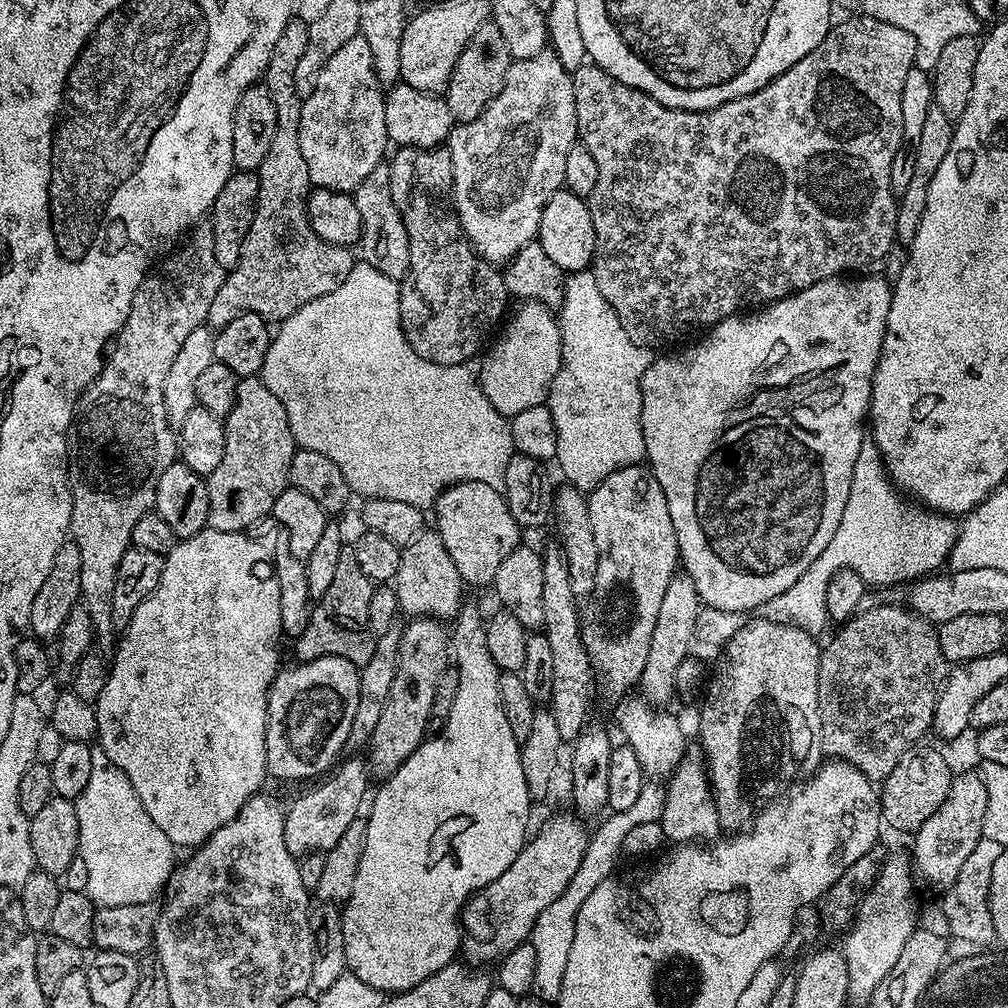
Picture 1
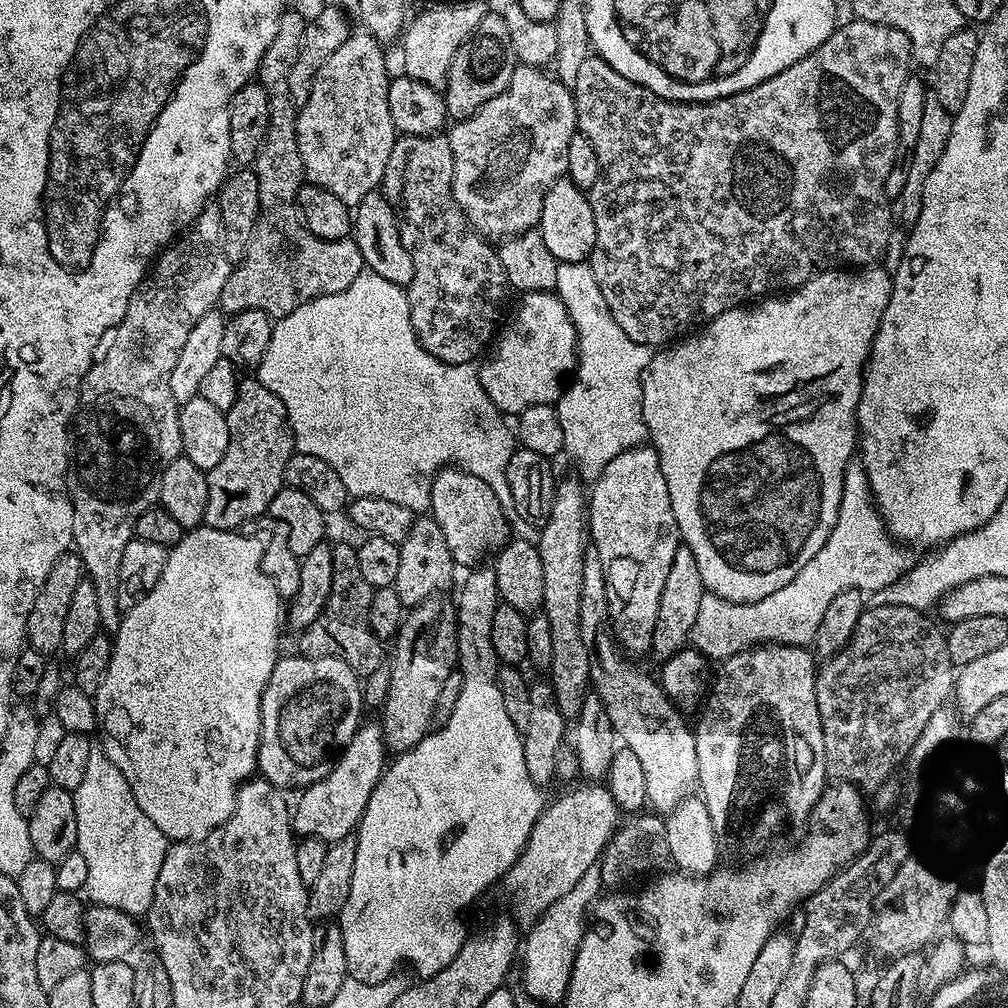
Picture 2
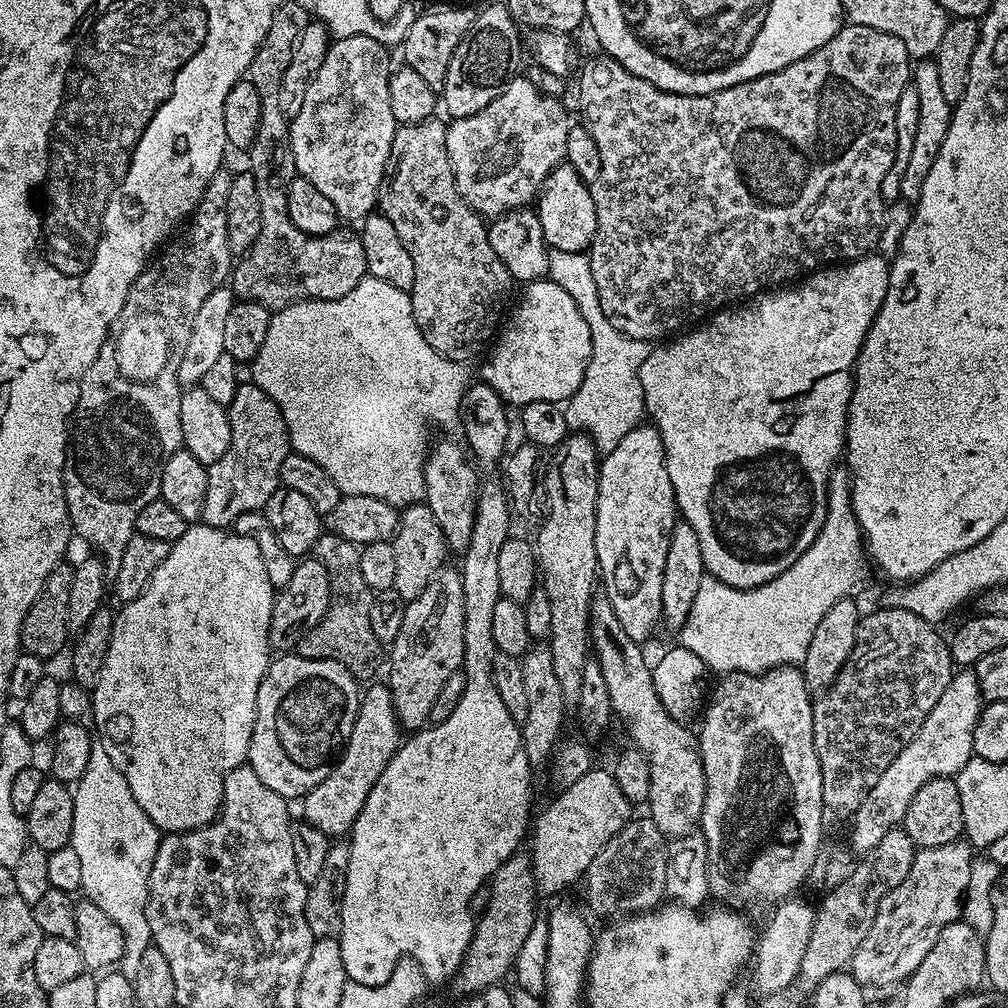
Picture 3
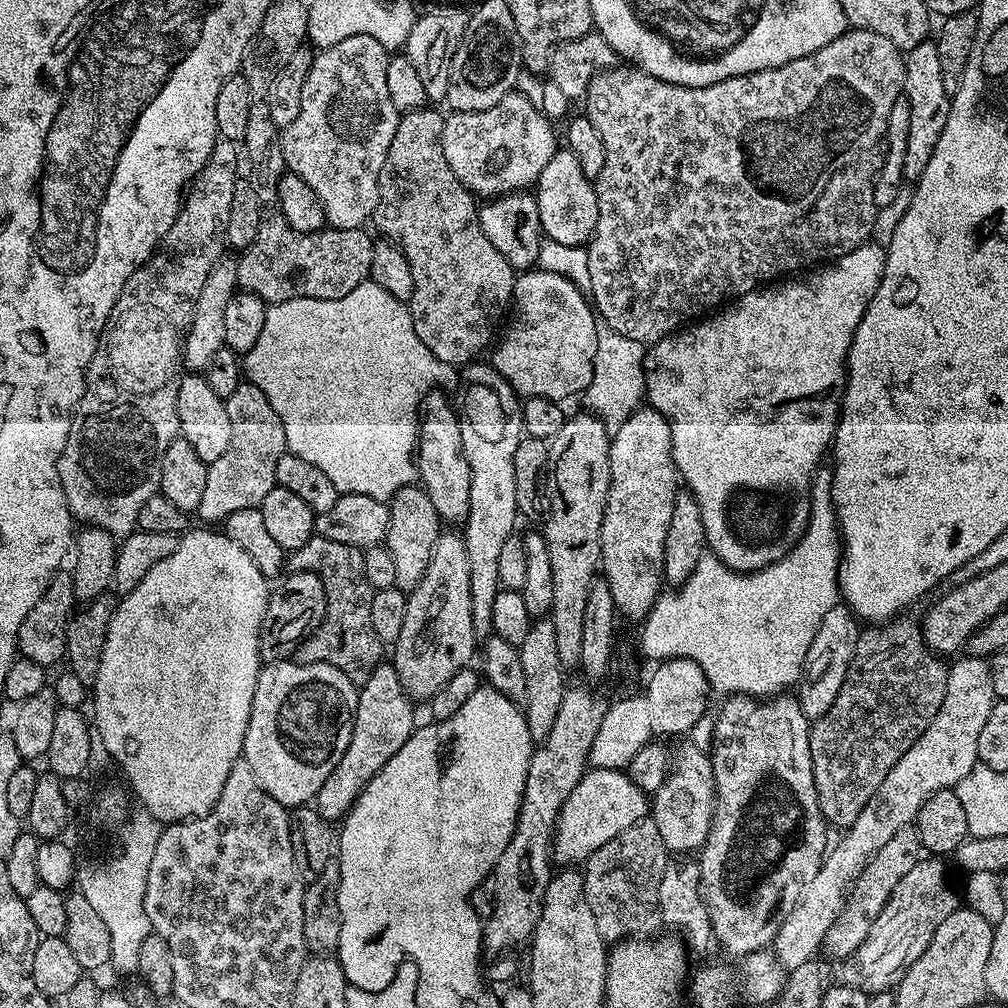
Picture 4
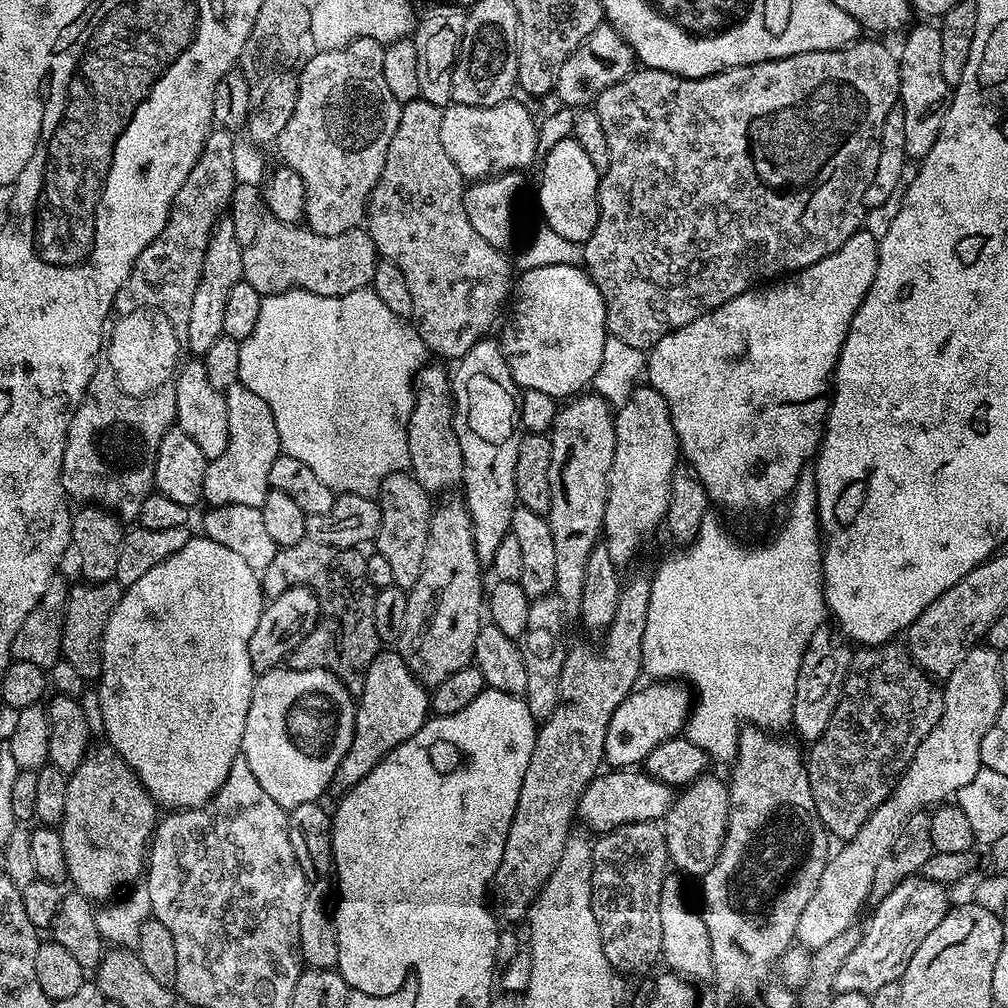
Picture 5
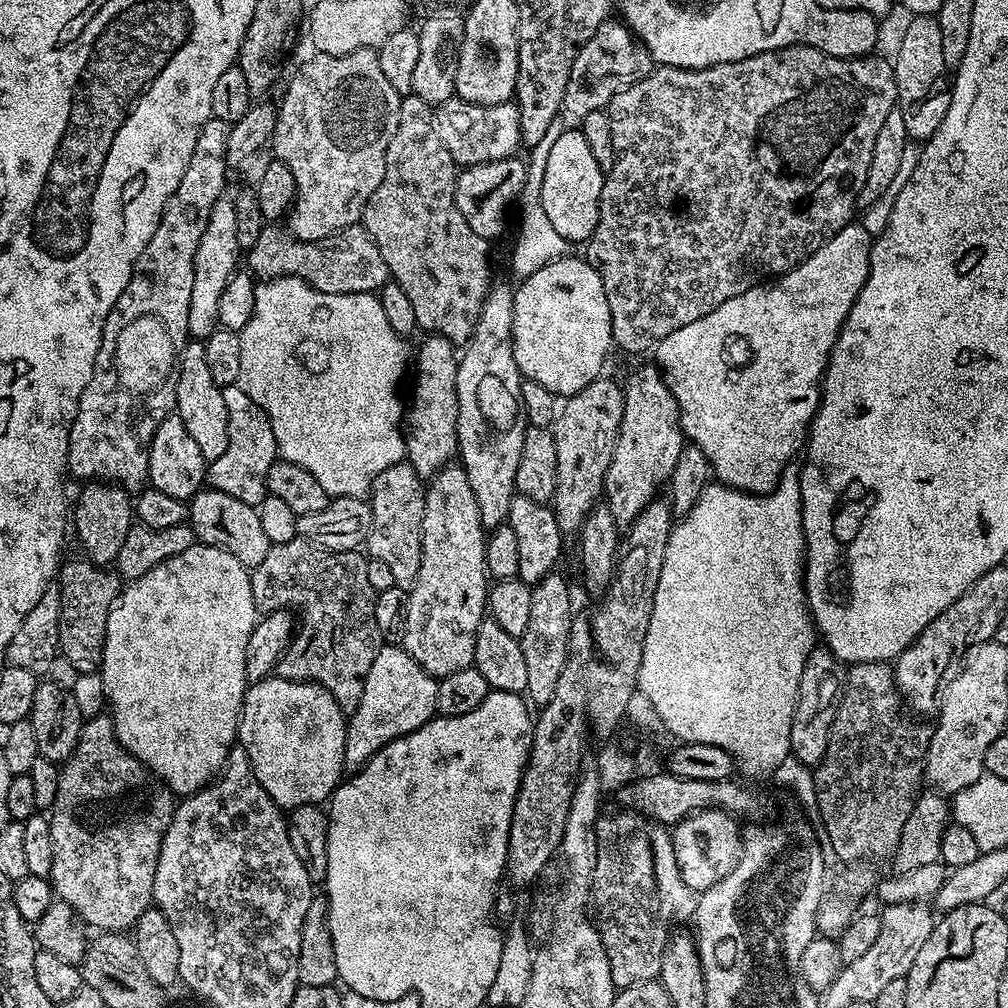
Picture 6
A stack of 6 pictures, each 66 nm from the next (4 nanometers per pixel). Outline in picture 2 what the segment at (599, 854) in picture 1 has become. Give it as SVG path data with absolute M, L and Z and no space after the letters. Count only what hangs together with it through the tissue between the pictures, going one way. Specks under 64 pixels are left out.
M599 867L586 870L577 885L569 893L564 894L558 902L554 902L553 906L540 916L539 922L527 931L522 944L520 964L524 986L522 990L525 995L534 998L541 1005L556 1004L558 1006L563 1003L564 996L568 992L573 958L576 957L577 947L584 936L589 908L601 895L602 889Z

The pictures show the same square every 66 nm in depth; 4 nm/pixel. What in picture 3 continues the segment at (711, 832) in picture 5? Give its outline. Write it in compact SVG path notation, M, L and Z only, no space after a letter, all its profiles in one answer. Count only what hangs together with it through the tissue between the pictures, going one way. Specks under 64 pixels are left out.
M603 590L593 591L592 600L589 602L588 614L588 638L594 659L601 667L603 681L606 682L607 693L615 719L620 719L624 723L624 728L628 731L628 736L633 745L641 748L650 762L650 794L646 801L647 815L662 830L665 838L675 838L687 836L700 823L702 806L704 805L704 791L706 782L704 781L704 771L702 770L702 758L700 757L700 746L697 737L694 735L687 723L675 720L667 713L662 702L658 698L658 690L654 688L654 678L650 660L644 657L644 648L622 630L622 622L618 622L618 614L610 606L610 598Z

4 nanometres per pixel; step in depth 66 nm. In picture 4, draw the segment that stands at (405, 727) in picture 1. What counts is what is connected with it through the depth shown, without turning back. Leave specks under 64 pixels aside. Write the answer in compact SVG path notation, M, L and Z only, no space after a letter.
M445 531L438 538L436 548L430 558L430 566L418 582L418 586L407 593L408 605L406 606L406 618L402 621L402 634L398 634L394 647L391 649L390 663L396 669L398 678L402 682L404 692L411 696L413 701L431 701L442 686L458 670L469 667L473 663L472 655L478 652L478 637L472 625L472 611L470 610L470 562L466 558L466 546L463 535Z

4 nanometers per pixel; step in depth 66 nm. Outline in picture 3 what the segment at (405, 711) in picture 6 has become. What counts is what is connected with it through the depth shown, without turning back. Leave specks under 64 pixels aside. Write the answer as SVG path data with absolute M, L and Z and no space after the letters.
M369 683L363 689L360 709L354 718L354 730L350 730L348 743L332 765L330 774L302 797L303 819L310 826L318 826L318 830L329 838L343 837L340 836L343 832L344 835L351 833L362 806L366 806L374 782L378 782L382 770L386 770L386 762L394 758L402 743L402 725L396 716L392 692L387 683L376 683Z

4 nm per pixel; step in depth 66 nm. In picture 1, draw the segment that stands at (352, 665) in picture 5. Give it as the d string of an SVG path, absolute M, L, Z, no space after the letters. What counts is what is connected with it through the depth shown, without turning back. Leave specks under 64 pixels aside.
M355 555L340 556L326 594L322 594L322 598L311 605L306 630L302 630L302 634L295 637L295 659L307 662L323 656L337 656L346 658L346 662L357 666L370 662L376 645L376 636L368 626L373 587L374 581L362 574L362 566L358 566Z

